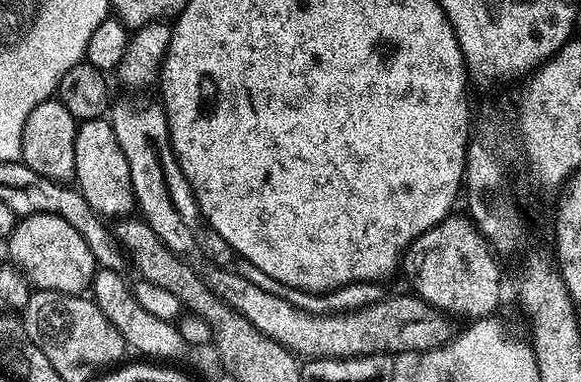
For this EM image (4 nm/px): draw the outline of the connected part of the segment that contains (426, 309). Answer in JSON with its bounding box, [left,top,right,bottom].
[200,261,452,360]

